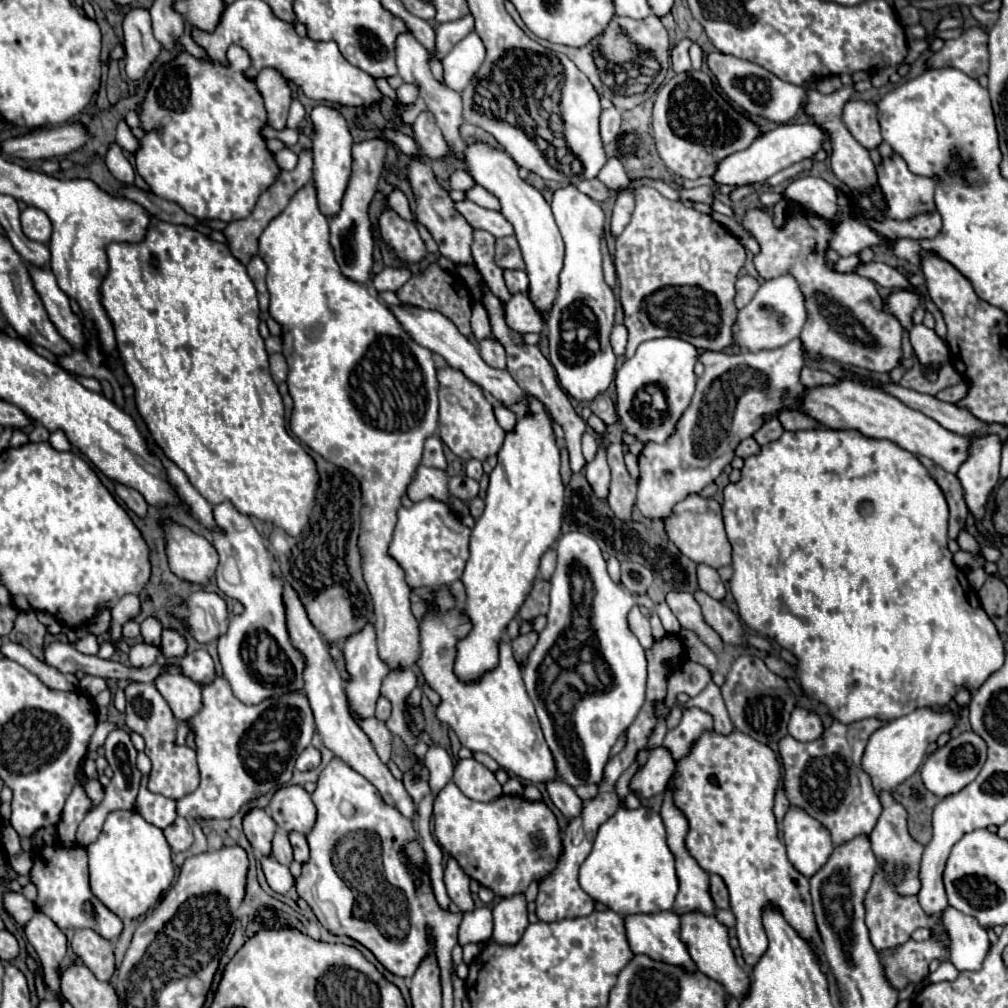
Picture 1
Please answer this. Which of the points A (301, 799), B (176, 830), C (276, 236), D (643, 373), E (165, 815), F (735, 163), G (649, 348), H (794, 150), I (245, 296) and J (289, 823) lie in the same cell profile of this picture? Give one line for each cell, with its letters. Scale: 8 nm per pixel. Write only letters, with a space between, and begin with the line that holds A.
A J
B
C
D G
E
F H
I

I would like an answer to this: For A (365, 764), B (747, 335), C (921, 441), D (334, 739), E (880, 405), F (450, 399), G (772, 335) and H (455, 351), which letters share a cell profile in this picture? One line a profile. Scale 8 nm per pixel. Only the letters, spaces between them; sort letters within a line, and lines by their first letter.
A D
B G
C E
F
H

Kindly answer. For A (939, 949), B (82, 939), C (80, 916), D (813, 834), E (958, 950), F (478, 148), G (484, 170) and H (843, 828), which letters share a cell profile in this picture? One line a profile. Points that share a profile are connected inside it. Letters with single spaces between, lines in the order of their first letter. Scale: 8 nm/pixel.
A
B
C
D
E
F G
H

